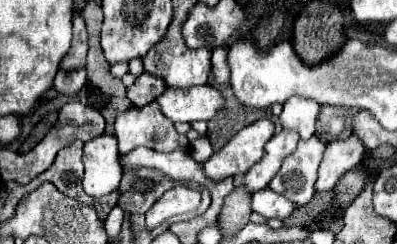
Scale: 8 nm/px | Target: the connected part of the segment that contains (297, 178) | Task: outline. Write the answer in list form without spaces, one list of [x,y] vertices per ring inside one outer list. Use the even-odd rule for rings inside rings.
[[[312,136],[310,140],[300,142],[298,148],[284,158],[282,168],[270,182],[270,188],[294,204],[308,204],[316,192],[314,184],[324,150],[326,142],[322,136]]]

